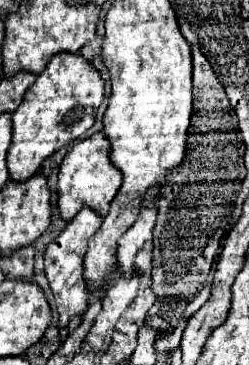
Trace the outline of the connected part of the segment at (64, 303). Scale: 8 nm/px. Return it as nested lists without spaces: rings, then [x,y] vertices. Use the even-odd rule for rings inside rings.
[[[83,209],[79,215],[75,215],[63,233],[47,247],[45,251],[45,275],[49,279],[49,287],[55,297],[55,305],[59,311],[59,327],[67,327],[69,319],[73,315],[83,315],[87,311],[87,285],[83,285],[83,257],[87,251],[87,241],[95,235],[95,231],[101,227],[101,217],[95,213],[95,209]]]

